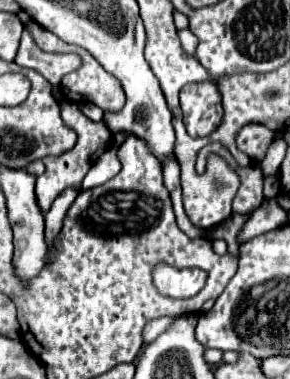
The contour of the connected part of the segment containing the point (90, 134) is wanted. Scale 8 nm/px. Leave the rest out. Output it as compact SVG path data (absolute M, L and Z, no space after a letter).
M62 101L60 103L60 109L62 121L64 121L70 129L76 131L78 141L76 141L76 145L74 145L70 151L58 155L58 157L46 157L46 159L42 159L44 165L46 165L46 171L44 171L40 177L36 177L36 191L34 191L34 193L36 193L36 199L38 199L38 207L40 207L42 213L46 213L46 211L52 207L54 199L56 199L64 189L72 187L72 189L80 191L80 185L82 185L82 179L84 179L86 171L98 161L98 157L108 149L108 145L112 145L112 139L114 139L112 131L106 127L106 123L102 123L102 121L100 121L100 123L94 123L94 121L90 121L90 119L78 109L76 103Z

